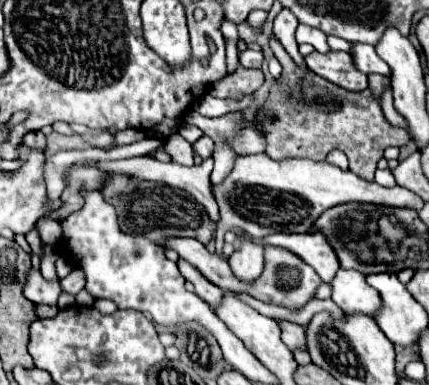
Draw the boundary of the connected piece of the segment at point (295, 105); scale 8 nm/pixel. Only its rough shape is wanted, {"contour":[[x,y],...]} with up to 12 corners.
{"contour":[[270,37],[282,75],[260,107],[266,155],[342,149],[374,181],[392,127],[368,91],[334,95]]}

